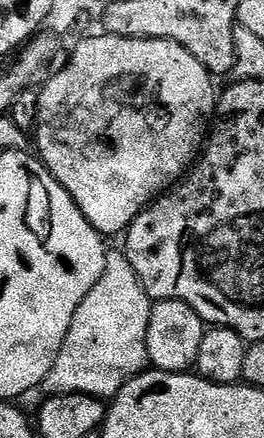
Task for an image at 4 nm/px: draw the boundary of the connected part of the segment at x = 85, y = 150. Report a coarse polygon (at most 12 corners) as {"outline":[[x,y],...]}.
{"outline":[[82,40],[37,155],[103,237],[195,163],[215,77],[171,40]]}

